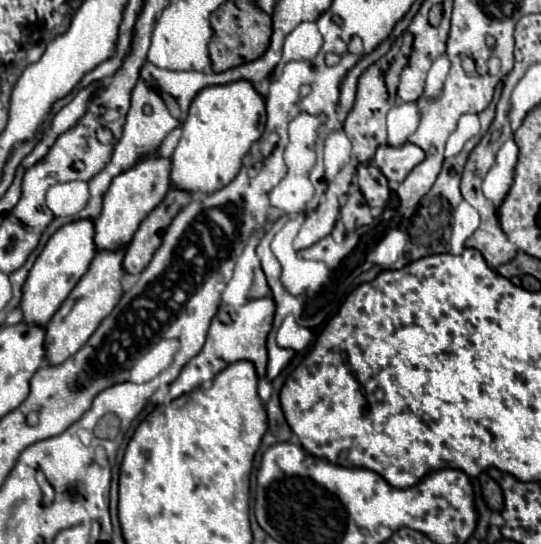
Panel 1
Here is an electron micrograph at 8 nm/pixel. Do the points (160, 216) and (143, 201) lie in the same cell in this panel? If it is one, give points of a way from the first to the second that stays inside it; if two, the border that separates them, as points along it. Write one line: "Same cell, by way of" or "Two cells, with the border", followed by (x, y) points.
Two cells, with the border (125, 247), (134, 237), (139, 223), (142, 223), (142, 220), (162, 202), (172, 188)

